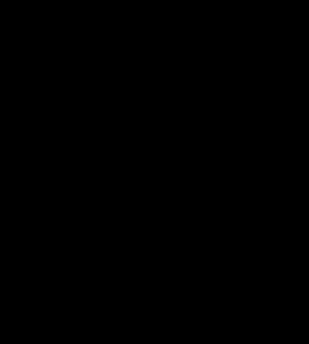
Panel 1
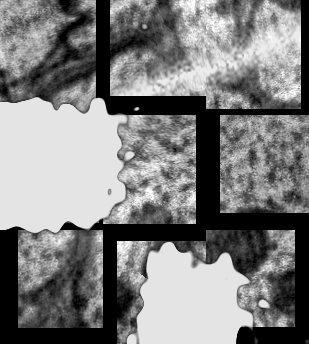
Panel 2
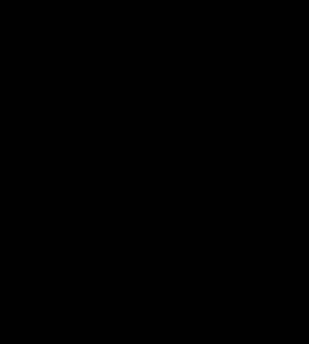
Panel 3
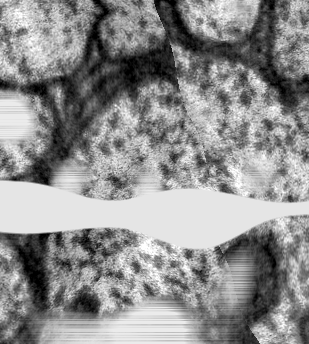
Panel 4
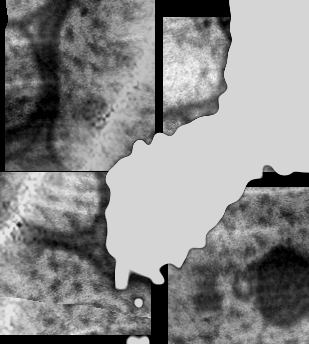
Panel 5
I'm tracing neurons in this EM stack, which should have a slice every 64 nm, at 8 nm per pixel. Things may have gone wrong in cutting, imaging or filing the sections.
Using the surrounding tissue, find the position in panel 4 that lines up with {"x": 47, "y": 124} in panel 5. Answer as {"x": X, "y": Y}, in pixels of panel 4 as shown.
{"x": 32, "y": 337}

